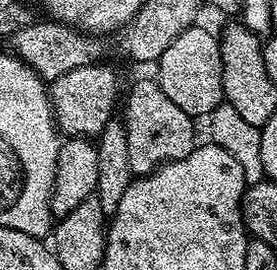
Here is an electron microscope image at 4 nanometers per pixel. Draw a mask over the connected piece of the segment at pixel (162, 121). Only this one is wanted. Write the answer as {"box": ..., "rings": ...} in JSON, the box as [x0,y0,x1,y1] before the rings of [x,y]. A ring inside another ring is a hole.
{"box":[121,77,197,175],"rings":[[[143,77],[131,85],[127,93],[127,106],[121,120],[129,141],[129,167],[132,174],[142,175],[162,165],[165,161],[185,159],[197,147],[195,141],[196,122],[165,91],[161,91],[158,80]]]}

